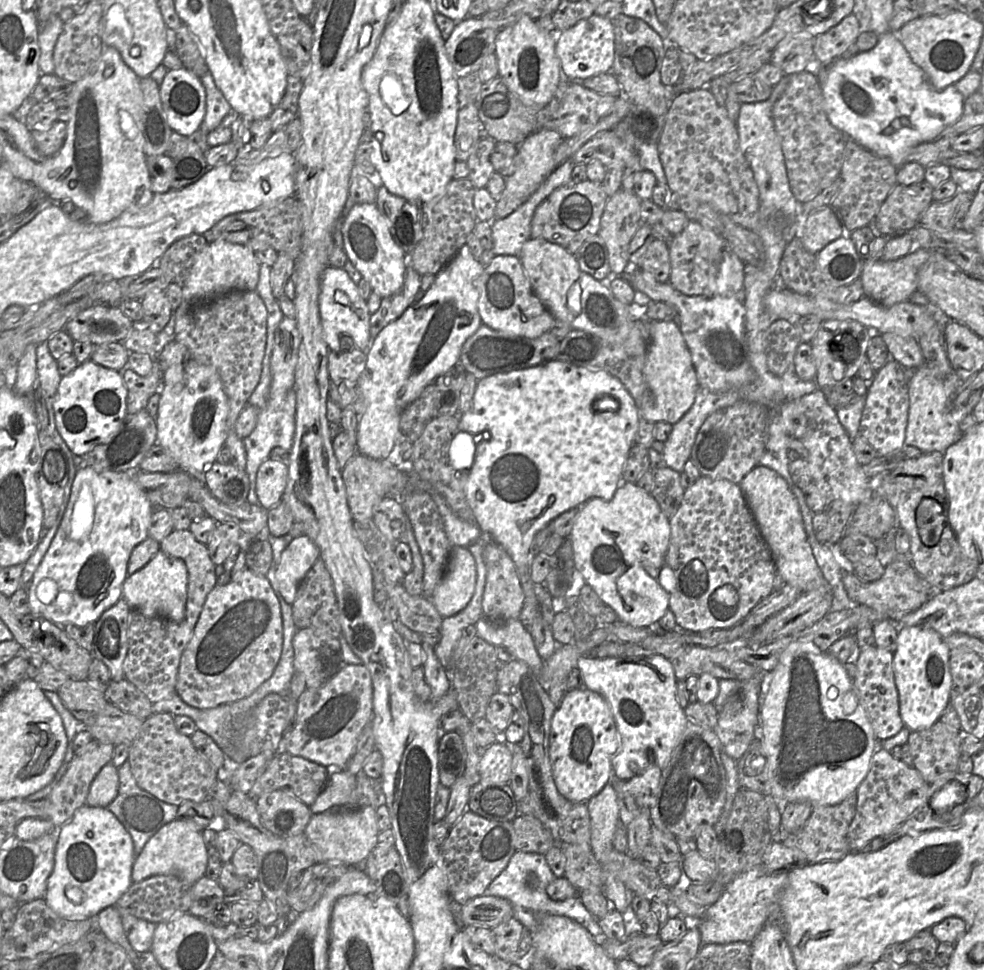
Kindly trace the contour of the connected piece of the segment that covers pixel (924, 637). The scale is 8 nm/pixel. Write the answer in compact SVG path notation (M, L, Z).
M912 626L898 631L897 648L893 653L894 680L900 717L911 732L930 728L950 701L949 653L944 637L932 629Z

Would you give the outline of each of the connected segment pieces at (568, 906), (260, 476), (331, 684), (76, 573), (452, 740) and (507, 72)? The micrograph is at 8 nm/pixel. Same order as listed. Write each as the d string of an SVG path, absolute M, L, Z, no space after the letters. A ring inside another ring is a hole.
M516 851L504 870L489 884L483 895L507 900L512 906L513 918L533 934L537 932L543 917L547 915L564 916L583 926L593 936L595 942L602 945L607 940L607 937L599 927L598 919L585 909L578 896L567 898L563 901L553 901L548 897L545 889L554 879L556 877L549 868L543 854ZM531 875L537 877L538 886L529 885L528 878Z
M272 458L263 462L256 475L256 493L259 505L270 510L283 497L288 477L288 464Z
M364 664L341 665L322 686L306 688L301 694L295 725L291 732L284 734L281 750L329 769L345 769L372 713L373 686L368 668Z
M88 466L79 468L60 526L26 587L30 614L61 626L73 624L83 627L94 624L104 611L122 598L122 586L128 576L131 552L149 537L148 530L153 512L152 503L132 473L97 472Z
M456 731L442 733L438 742L439 783L451 787L464 774L466 749Z
M522 16L516 23L498 31L494 51L499 68L498 76L526 106L542 108L555 94L562 72L555 54L556 35L556 32L541 31L529 16Z

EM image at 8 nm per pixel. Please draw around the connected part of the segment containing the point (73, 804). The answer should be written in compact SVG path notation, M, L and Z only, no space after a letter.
M98 740L91 741L81 755L74 756L68 765L66 773L53 788L46 799L46 820L49 820L55 828L59 828L67 823L74 813L86 805L86 798L92 781L98 772L113 757L115 746L109 743L102 743Z

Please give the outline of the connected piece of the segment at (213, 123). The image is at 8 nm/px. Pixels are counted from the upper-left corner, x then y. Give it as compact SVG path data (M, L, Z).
M209 71L201 77L201 81L206 93L206 113L199 129L205 133L210 133L219 127L227 114L234 111L221 90L216 86Z

